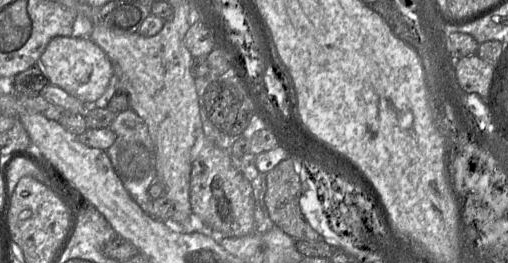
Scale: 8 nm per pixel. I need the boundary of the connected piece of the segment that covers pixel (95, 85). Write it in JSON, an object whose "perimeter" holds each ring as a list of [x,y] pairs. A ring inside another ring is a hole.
{"perimeter":[[[53,38],[41,55],[39,64],[50,84],[87,103],[94,103],[103,95],[113,76],[110,60],[90,38]]]}

